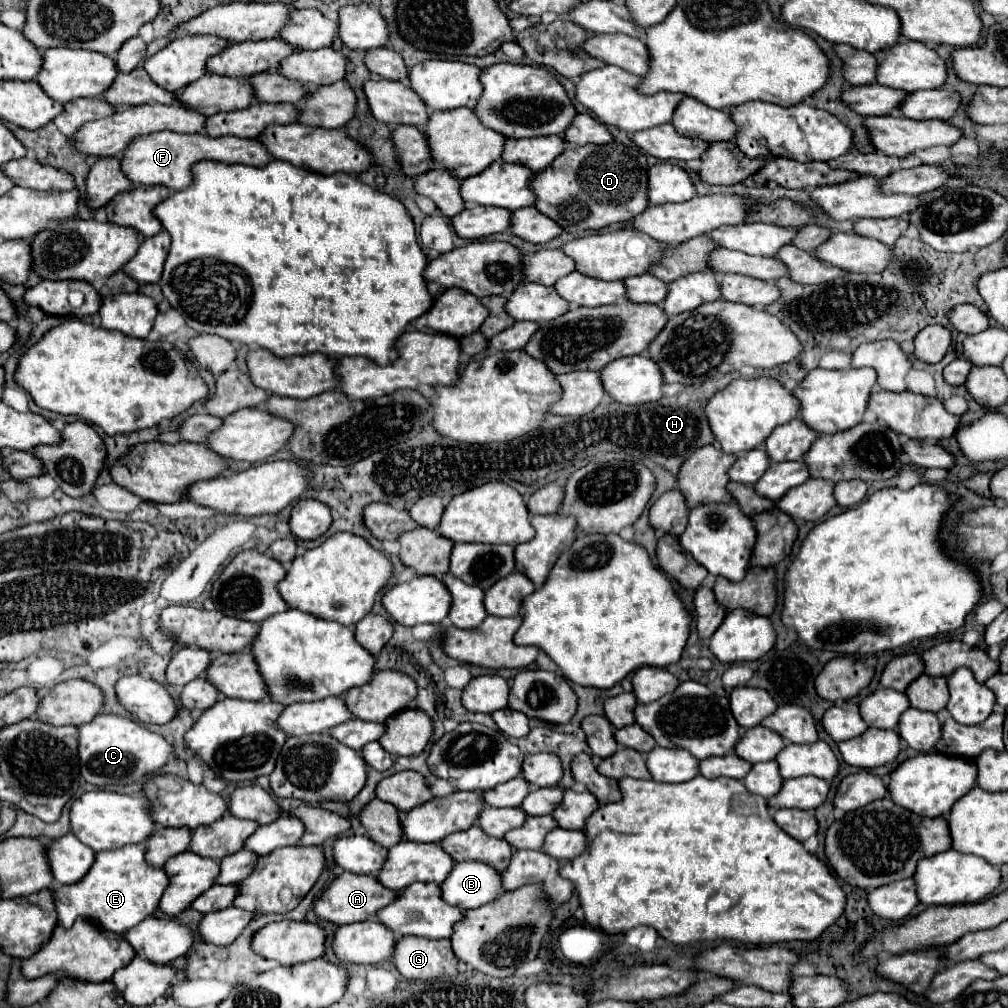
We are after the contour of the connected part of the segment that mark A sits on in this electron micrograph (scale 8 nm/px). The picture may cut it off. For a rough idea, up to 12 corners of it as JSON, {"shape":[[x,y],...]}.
{"shape":[[341,872],[315,902],[335,926],[375,918],[395,900],[375,876]]}

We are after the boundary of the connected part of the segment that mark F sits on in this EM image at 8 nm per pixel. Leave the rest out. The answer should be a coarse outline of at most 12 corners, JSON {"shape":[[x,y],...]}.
{"shape":[[155,132],[133,140],[123,172],[185,190],[201,160],[267,166],[259,140]]}

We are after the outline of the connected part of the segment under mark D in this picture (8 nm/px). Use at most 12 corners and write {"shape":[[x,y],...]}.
{"shape":[[567,148],[531,180],[565,232],[649,206],[639,148]]}

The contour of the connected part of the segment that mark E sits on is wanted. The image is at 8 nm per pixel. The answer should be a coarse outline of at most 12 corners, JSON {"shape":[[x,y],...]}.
{"shape":[[145,844],[97,852],[51,888],[57,922],[123,934],[157,910],[169,878]]}

